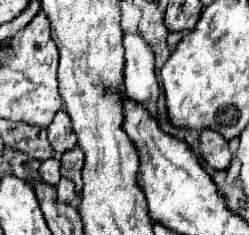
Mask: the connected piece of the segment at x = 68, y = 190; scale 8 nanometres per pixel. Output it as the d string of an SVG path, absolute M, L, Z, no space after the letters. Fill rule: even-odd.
M60 178L58 186L56 186L56 192L58 192L58 200L64 202L64 204L72 204L76 200L74 184L68 178Z

